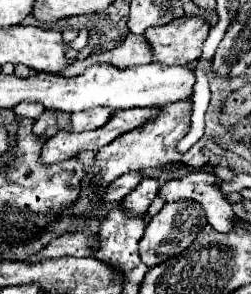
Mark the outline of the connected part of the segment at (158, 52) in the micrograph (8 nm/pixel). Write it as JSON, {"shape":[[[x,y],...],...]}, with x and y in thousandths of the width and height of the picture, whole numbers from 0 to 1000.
{"shape":[[[721,54],[657,88],[578,102],[578,129],[610,170],[610,211],[753,218],[801,197],[809,143],[833,88],[801,61]]]}

